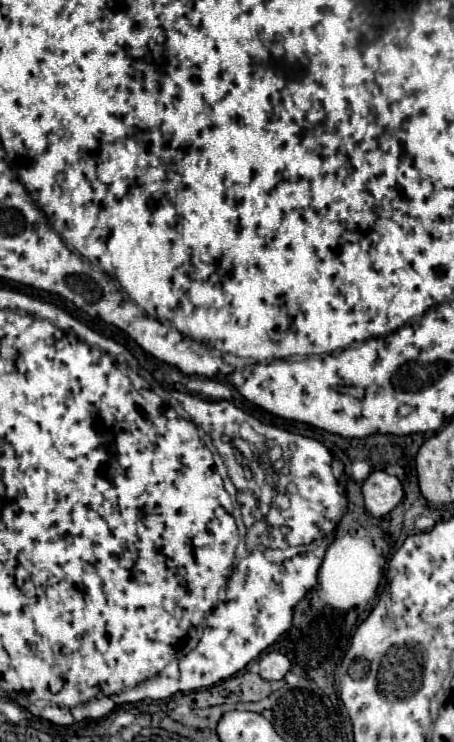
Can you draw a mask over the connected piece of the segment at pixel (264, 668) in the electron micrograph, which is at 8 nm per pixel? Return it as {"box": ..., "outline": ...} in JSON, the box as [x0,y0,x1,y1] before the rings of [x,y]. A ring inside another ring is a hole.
{"box":[259,652,291,680],"outline":[[[269,652],[261,658],[259,666],[261,666],[261,678],[263,680],[281,680],[289,672],[291,662],[281,652]]]}

